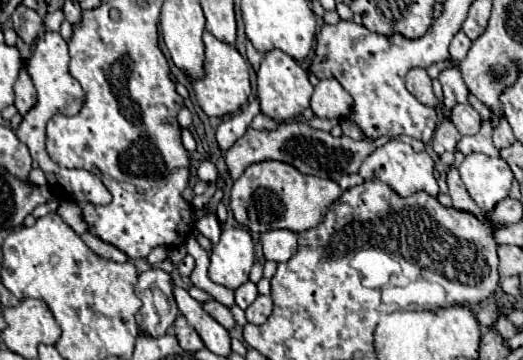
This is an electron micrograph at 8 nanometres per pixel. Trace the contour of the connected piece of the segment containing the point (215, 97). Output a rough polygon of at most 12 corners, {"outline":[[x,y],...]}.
{"outline":[[203,33],[205,73],[191,81],[209,117],[239,111],[251,93],[235,47]]}

